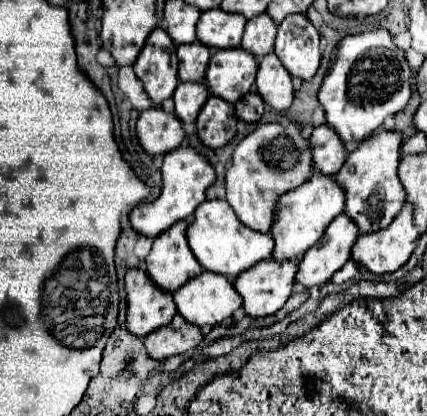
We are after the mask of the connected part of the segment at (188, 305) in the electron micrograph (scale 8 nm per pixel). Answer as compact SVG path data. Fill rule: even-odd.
M202 272L200 276L192 278L188 284L178 288L172 294L172 298L178 308L178 314L198 328L220 326L224 320L228 320L232 316L232 312L236 312L242 306L242 300L240 300L238 292L234 290L232 282L226 276L218 276L214 272Z

